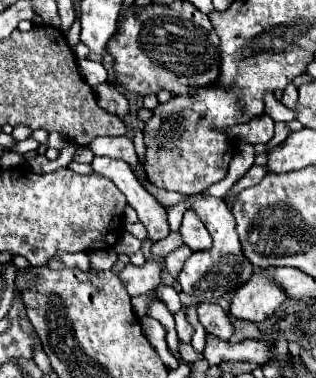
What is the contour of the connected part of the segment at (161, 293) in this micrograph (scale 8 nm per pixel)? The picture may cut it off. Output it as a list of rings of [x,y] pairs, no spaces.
[[[159,284],[157,288],[155,288],[155,292],[157,292],[157,296],[167,304],[167,308],[171,310],[171,314],[175,314],[175,310],[179,310],[181,308],[181,302],[179,302],[179,294],[177,294],[177,290],[173,288],[173,286],[165,286],[165,284]]]

